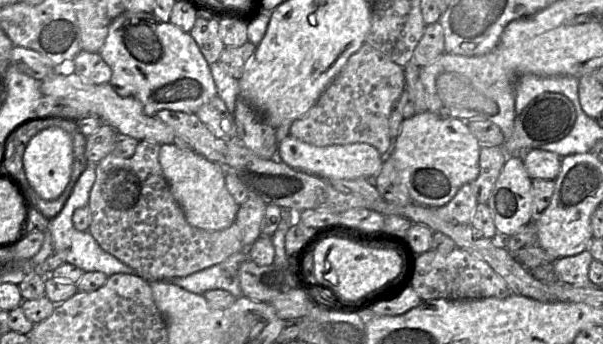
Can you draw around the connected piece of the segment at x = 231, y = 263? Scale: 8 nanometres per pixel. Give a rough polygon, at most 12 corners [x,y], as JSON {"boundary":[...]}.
{"boundary":[[245,249],[221,263],[169,281],[198,295],[221,289],[243,295]]}

